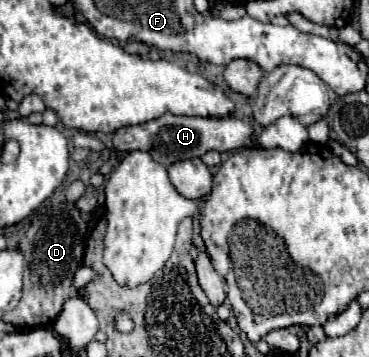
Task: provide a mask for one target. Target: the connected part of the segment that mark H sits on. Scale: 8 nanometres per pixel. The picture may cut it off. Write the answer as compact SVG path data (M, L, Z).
M162 114L160 118L154 118L144 124L118 128L114 132L112 144L120 152L132 152L132 150L148 152L162 166L170 166L178 160L198 158L208 150L226 152L240 146L250 146L250 136L252 136L252 126L238 118L202 118L202 116Z

